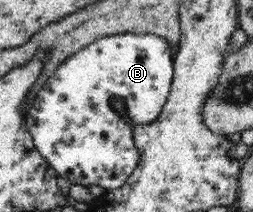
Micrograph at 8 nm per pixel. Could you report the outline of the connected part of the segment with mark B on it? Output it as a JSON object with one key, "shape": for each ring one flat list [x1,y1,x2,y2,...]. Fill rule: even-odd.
{"shape":[[121,33,94,40,54,69,53,75,38,89,24,118,33,145,55,174,72,185,101,186,105,192,117,190,127,183,139,163,133,131,139,125,153,123,162,112,171,89,175,49,175,45,158,35],[111,98,121,98,125,102,123,115,112,108]]}

